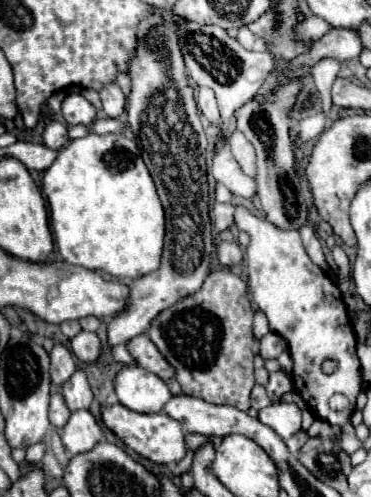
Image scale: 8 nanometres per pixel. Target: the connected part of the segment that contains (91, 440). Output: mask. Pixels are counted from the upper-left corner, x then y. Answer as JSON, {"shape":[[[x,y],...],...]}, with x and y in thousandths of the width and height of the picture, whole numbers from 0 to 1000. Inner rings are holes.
{"shape":[[[240,827],[191,831],[164,867],[164,887],[191,920],[245,907],[278,883],[278,863]]]}

